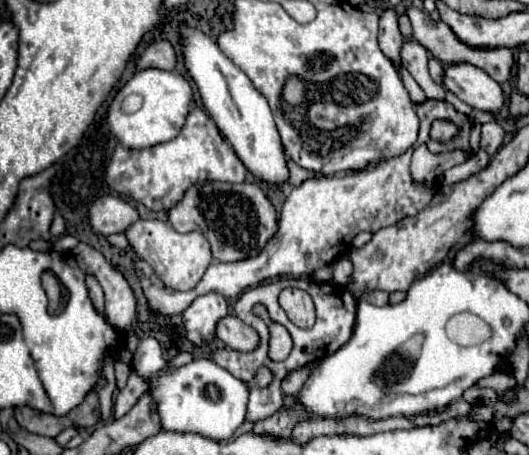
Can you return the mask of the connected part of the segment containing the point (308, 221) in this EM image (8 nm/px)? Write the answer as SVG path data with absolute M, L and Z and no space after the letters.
M409 147L399 157L383 159L365 169L353 171L351 175L311 177L299 187L293 187L283 205L277 235L267 243L265 251L261 251L261 255L253 259L243 259L241 263L211 263L203 279L189 291L167 287L145 261L139 261L137 277L143 285L149 307L165 315L181 313L189 307L189 303L193 303L193 299L209 291L217 291L225 297L237 297L245 289L255 287L257 283L271 277L311 275L325 263L331 263L335 257L339 257L343 249L347 251L353 235L361 231L375 233L381 227L399 223L403 217L415 215L417 211L427 207L435 187L423 187L411 179L409 161L413 149L415 147Z

